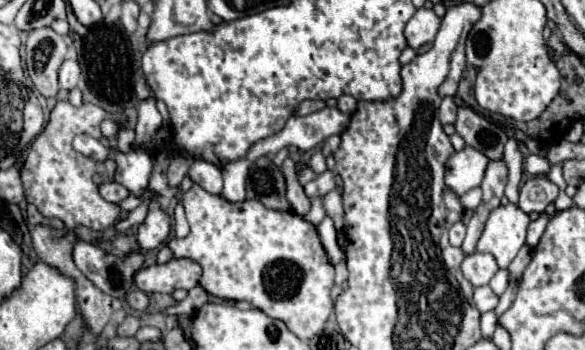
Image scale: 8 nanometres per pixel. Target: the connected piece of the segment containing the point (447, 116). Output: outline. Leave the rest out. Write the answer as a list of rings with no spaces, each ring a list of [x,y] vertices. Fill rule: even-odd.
[[[445,97],[443,103],[441,103],[441,109],[439,109],[439,119],[443,125],[453,125],[455,119],[457,119],[457,105],[453,103],[451,97]]]

